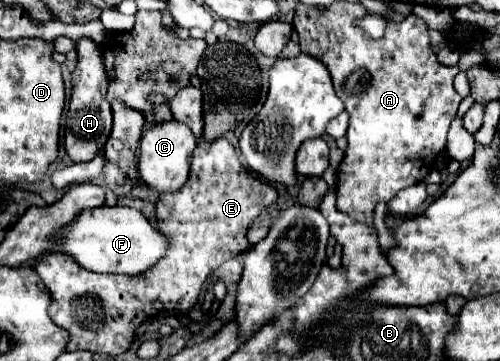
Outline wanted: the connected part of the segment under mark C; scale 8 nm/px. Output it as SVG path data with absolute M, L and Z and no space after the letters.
M168 120L144 130L140 140L140 156L138 166L144 182L158 192L172 192L184 186L190 172L190 158L196 148L196 136L186 128L186 124L178 120Z

